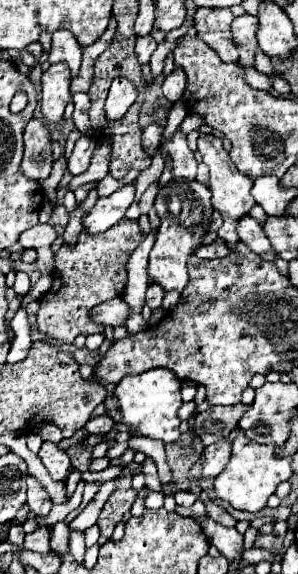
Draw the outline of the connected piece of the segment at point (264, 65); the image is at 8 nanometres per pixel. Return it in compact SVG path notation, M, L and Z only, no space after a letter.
M262 51L256 53L256 67L258 67L258 71L262 71L262 73L266 73L266 75L270 75L270 77L280 75L280 73L274 69L274 65L270 63L270 57L264 55Z

